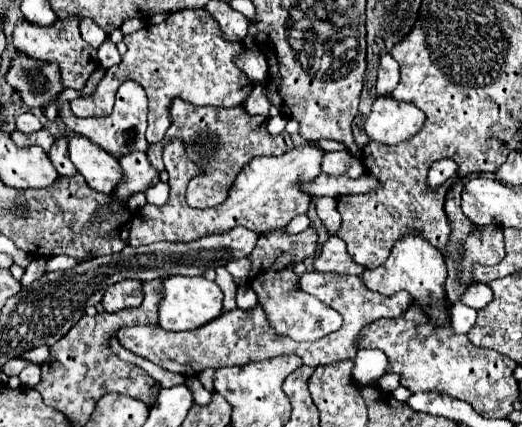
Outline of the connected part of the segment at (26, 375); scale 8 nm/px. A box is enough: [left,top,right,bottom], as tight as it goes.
[19,365,39,387]

